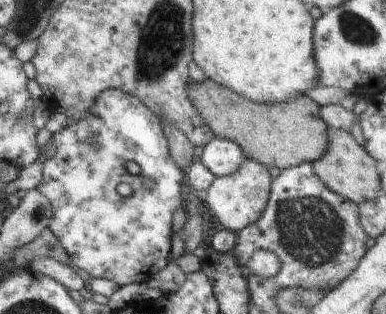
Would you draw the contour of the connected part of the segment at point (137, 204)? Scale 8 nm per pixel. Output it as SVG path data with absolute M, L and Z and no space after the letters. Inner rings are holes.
M113 87L100 92L86 117L72 120L52 136L51 142L57 149L53 158L44 162L43 179L37 187L51 203L53 214L48 227L61 242L73 268L79 268L95 279L112 280L118 287L135 282L147 283L172 260L171 221L173 212L185 204L181 197L185 168L172 159L160 121L161 118L137 97L121 89ZM91 135L96 138L93 147L87 144ZM145 178L153 180L151 188L143 185ZM121 182L131 186L130 196L117 193Z

